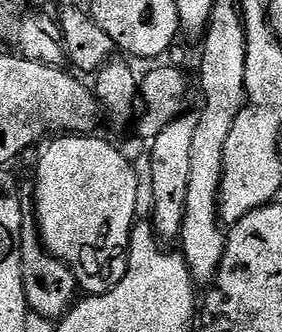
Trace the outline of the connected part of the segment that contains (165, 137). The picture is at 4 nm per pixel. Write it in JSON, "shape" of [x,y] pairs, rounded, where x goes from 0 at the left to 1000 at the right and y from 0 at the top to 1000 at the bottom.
{"shape":[[[649,340],[528,434],[532,443],[532,587],[546,596],[546,705],[564,723],[628,723],[645,702],[645,669],[667,605],[667,530],[681,476],[681,422],[695,401],[702,346]]]}

